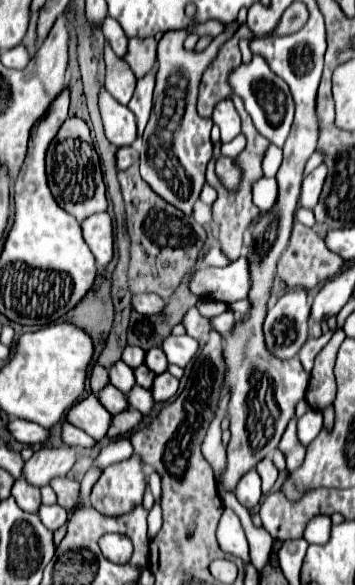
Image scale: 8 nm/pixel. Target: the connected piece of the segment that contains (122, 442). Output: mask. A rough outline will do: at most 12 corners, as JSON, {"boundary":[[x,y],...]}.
{"boundary":[[128,437],[110,441],[96,465],[104,469],[134,455]]}

